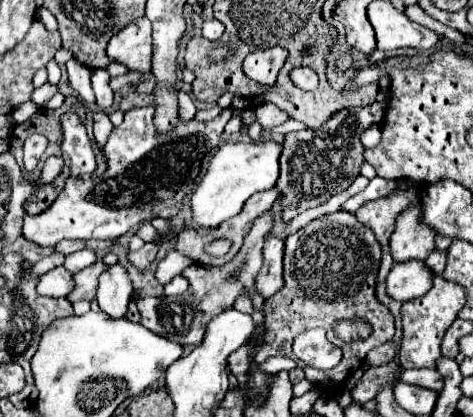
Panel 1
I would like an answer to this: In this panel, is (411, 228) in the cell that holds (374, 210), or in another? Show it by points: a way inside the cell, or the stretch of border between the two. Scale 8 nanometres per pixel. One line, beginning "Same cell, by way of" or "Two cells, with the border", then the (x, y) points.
Two cells, with the border (390, 245), (390, 237), (393, 235), (393, 232), (396, 228), (396, 217), (403, 210), (409, 209), (413, 204), (419, 204), (419, 202), (421, 202)

